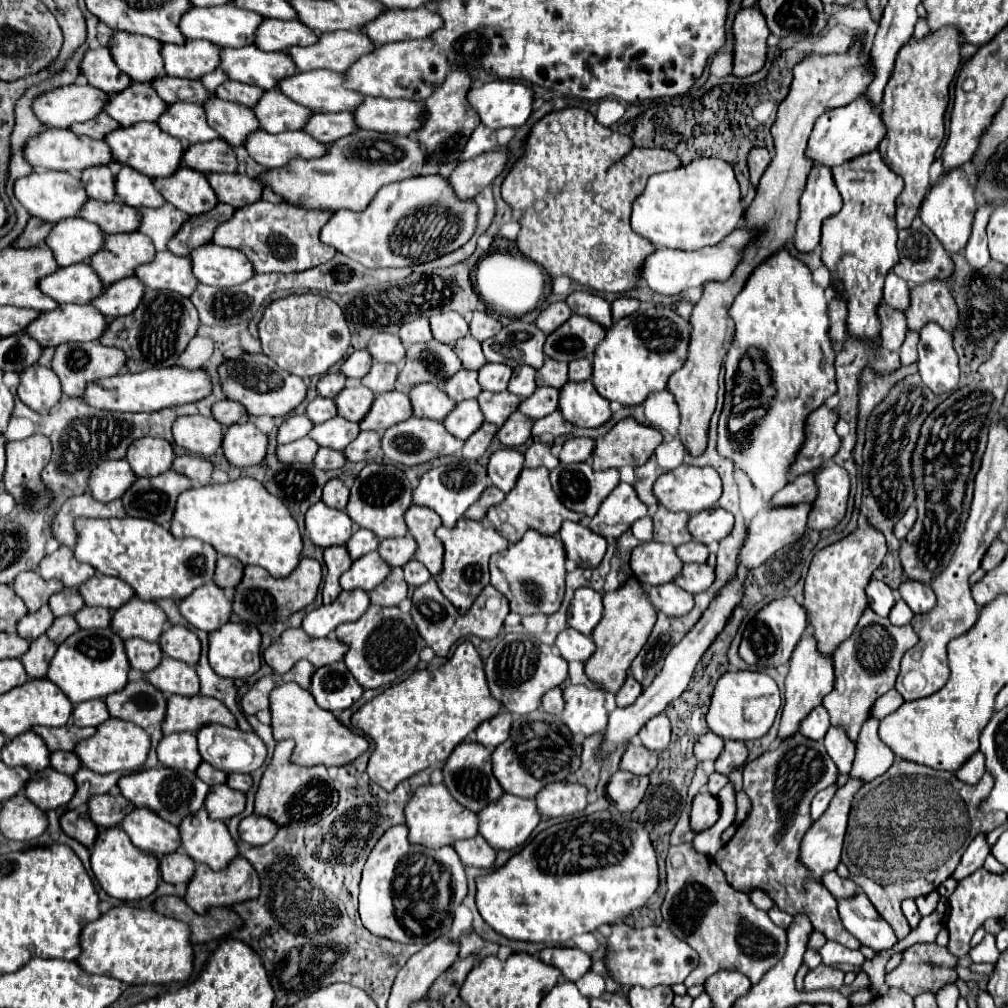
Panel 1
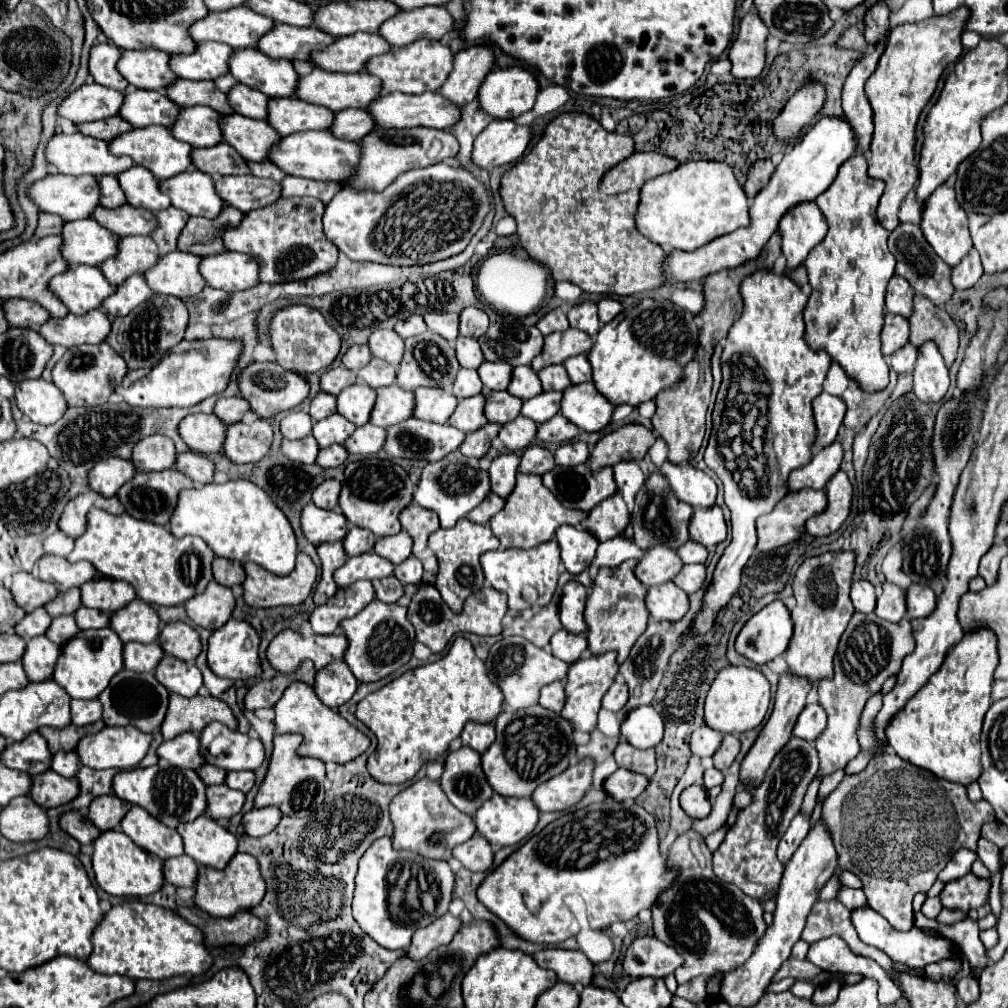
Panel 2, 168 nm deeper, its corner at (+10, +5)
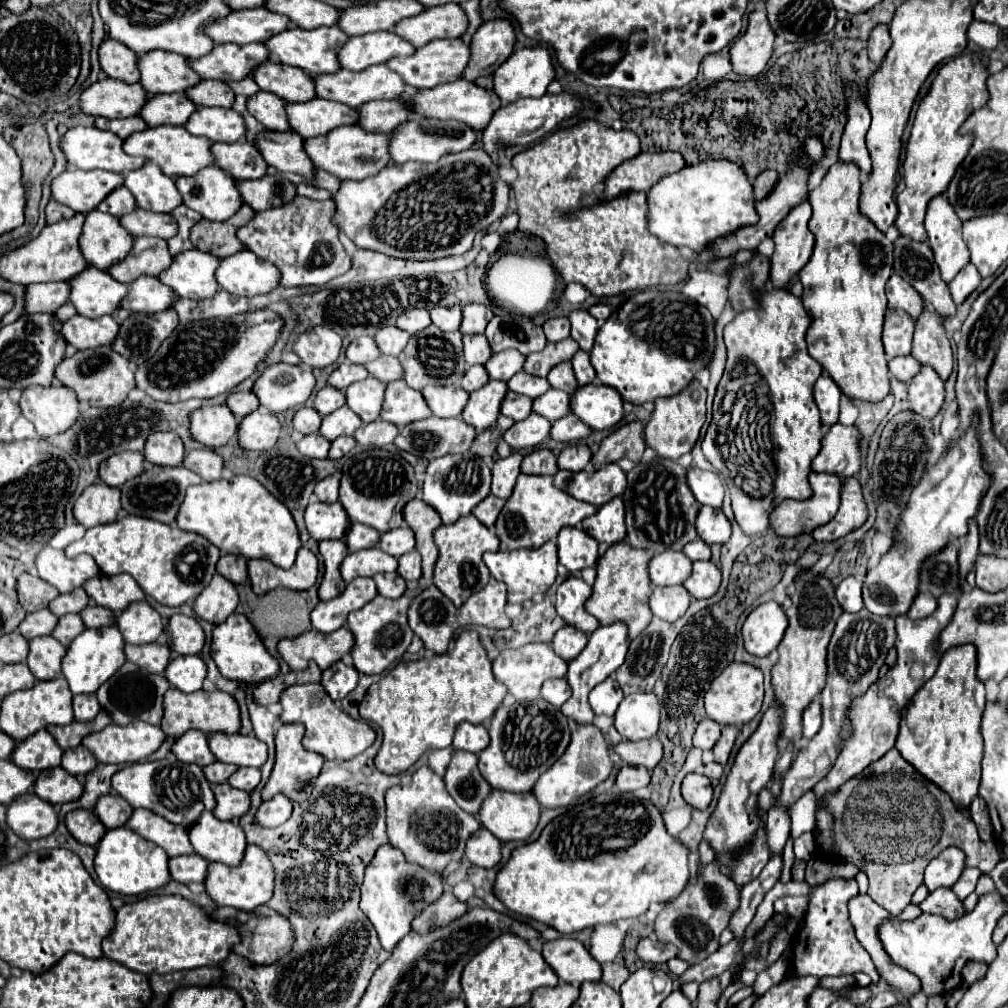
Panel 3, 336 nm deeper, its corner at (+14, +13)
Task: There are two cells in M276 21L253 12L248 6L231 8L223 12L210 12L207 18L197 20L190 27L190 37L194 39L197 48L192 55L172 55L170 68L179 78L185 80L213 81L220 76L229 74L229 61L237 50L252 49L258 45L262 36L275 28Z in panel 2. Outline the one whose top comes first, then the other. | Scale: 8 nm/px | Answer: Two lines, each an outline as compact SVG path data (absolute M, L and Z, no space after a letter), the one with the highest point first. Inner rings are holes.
M244 5L223 12L211 11L207 18L194 22L189 32L197 45L208 41L219 42L231 46L236 52L258 45L262 36L271 32L275 24L276 21Z
M201 42L192 55L172 55L170 68L185 80L213 81L229 74L234 48L219 42Z

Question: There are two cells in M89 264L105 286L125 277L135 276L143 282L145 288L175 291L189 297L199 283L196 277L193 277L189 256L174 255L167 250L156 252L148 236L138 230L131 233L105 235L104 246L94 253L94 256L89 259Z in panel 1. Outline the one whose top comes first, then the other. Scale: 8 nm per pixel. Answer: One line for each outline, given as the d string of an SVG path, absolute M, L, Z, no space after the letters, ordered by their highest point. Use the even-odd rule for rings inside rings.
M140 231L104 236L104 246L89 259L90 267L105 286L134 276L135 269L149 263L156 255L156 248L147 235Z
M167 250L156 252L152 261L135 269L134 276L143 282L145 288L175 291L186 297L199 283L193 277L190 257L174 255Z

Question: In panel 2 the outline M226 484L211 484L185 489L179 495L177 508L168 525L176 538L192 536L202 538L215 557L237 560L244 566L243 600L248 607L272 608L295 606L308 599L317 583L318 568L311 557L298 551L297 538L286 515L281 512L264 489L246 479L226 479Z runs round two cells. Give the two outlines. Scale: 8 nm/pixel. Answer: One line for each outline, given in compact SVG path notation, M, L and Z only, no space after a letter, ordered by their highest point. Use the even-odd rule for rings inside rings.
M226 479L226 484L211 484L185 489L179 495L177 508L168 525L176 538L192 536L202 538L212 549L215 557L237 560L242 565L254 562L278 575L288 575L296 565L298 551L297 538L286 515L281 512L264 489L246 479Z
M304 552L297 554L296 565L288 575L278 575L262 568L254 562L248 562L243 565L246 578L243 582L243 600L248 607L254 608L272 608L275 606L295 606L302 604L308 599L317 583L318 568L311 557Z

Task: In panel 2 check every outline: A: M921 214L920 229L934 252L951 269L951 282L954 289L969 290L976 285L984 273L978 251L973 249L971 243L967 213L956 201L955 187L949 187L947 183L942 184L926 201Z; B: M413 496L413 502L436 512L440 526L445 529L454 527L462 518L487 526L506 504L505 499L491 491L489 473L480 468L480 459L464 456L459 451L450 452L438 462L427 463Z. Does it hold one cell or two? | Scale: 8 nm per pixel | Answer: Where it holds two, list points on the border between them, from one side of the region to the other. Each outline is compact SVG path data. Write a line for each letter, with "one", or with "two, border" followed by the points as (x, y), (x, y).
A: two, border (972, 249), (960, 263), (951, 269)
B: two, border (491, 491), (466, 515), (467, 517)

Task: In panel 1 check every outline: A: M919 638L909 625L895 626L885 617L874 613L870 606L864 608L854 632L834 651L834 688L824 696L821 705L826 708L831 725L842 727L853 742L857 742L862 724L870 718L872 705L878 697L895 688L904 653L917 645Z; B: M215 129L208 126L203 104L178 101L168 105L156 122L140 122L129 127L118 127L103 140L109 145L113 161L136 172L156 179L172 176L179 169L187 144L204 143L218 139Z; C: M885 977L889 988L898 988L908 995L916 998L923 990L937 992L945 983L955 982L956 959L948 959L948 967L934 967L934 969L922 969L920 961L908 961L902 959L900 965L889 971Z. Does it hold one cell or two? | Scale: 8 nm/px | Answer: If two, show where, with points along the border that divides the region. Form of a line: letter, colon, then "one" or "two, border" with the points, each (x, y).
A: one
B: two, border (156, 122), (160, 128), (179, 139), (185, 145)
C: one

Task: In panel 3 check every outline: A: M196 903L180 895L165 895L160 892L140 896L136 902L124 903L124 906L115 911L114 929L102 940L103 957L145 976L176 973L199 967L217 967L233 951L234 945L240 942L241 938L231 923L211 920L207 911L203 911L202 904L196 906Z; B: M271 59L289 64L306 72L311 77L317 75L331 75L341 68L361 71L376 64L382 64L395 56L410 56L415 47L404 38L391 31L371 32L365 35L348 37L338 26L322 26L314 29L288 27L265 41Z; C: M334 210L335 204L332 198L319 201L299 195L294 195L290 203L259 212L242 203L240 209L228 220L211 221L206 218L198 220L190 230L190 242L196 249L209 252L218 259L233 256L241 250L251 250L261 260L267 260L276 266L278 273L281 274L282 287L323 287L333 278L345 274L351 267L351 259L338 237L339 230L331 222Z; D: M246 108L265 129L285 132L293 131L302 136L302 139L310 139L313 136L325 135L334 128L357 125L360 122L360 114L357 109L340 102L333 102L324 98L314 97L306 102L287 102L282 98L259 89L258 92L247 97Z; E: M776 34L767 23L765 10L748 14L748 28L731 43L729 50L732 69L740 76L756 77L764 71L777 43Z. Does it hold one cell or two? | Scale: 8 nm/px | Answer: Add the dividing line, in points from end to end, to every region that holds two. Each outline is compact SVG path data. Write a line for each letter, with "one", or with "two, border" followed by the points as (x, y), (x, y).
A: one
B: two, border (348, 37), (344, 45), (336, 53), (337, 62), (341, 67)
C: two, border (255, 212), (236, 231), (236, 237), (245, 248)
D: two, border (287, 103), (284, 106), (284, 111), (291, 130)
E: one

